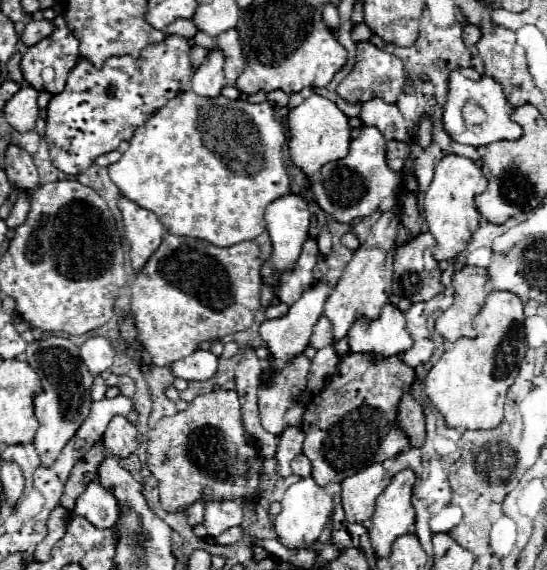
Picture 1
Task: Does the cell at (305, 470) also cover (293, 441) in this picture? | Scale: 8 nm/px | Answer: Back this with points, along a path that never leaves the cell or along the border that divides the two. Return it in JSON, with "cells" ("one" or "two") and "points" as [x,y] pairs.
{"cells":"two","points":[[292,473],[291,462],[300,453],[302,453]]}

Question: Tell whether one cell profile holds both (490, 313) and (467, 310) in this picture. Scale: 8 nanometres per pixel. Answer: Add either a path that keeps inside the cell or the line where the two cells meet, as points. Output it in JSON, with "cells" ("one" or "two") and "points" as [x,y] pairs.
{"cells":"two","points":[[453,342],[456,342],[459,338],[477,337],[477,330],[475,330],[473,322],[475,316],[485,305],[488,293]]}

